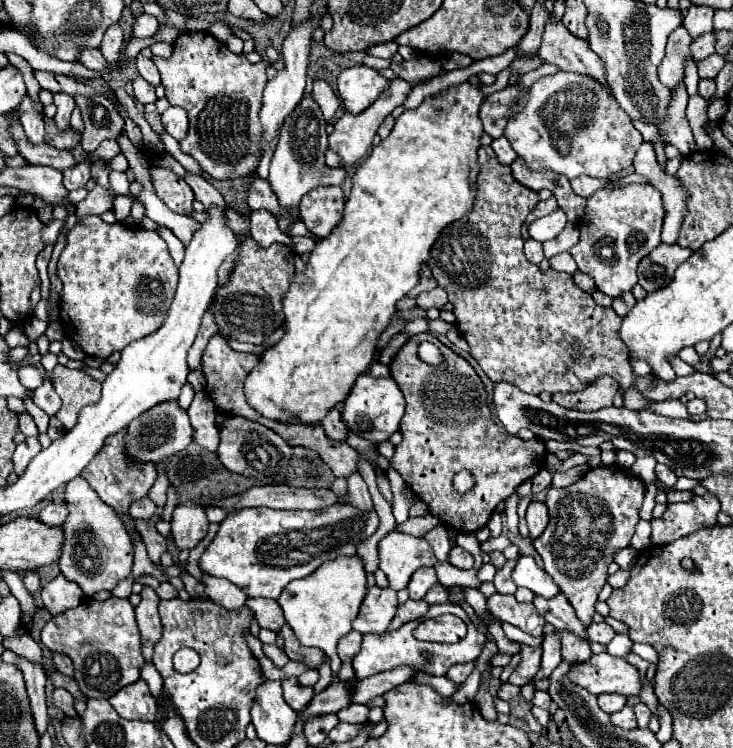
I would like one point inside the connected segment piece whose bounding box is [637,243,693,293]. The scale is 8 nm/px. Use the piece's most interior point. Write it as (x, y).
(655, 271)

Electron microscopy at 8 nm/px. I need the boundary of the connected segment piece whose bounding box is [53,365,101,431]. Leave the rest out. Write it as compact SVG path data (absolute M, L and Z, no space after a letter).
M57 365L53 371L55 377L55 391L63 399L63 407L57 413L57 419L63 423L66 431L69 431L77 423L77 413L83 405L93 405L101 395L101 383L93 377L89 377L85 371L67 369L63 365Z

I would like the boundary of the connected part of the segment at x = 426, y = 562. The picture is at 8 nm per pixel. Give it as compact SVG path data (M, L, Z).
M391 531L379 541L379 559L379 569L387 575L389 587L395 591L405 589L417 569L433 567L437 561L425 539L399 531Z

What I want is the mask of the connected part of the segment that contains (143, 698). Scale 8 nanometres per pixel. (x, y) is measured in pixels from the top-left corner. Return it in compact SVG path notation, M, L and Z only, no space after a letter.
M143 679L117 691L109 699L109 703L123 719L155 721L155 717L157 717L157 703L155 703L155 699Z

